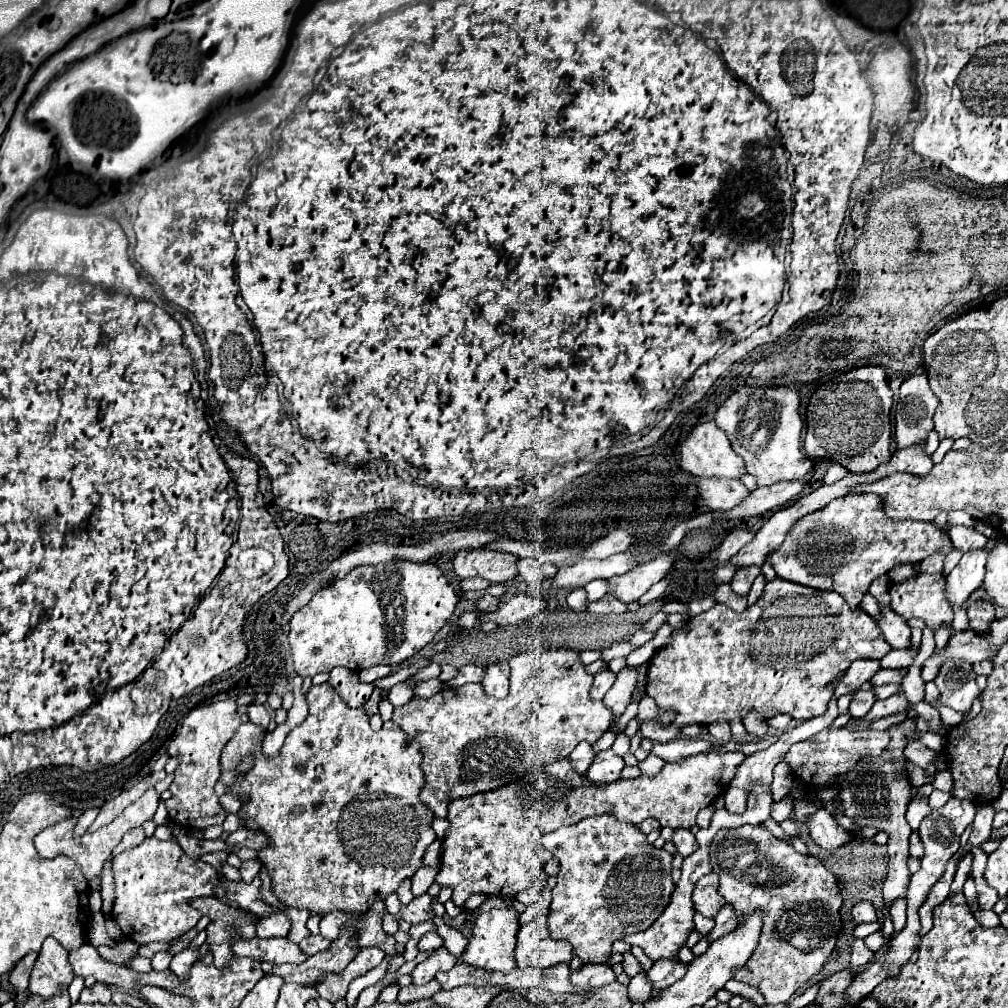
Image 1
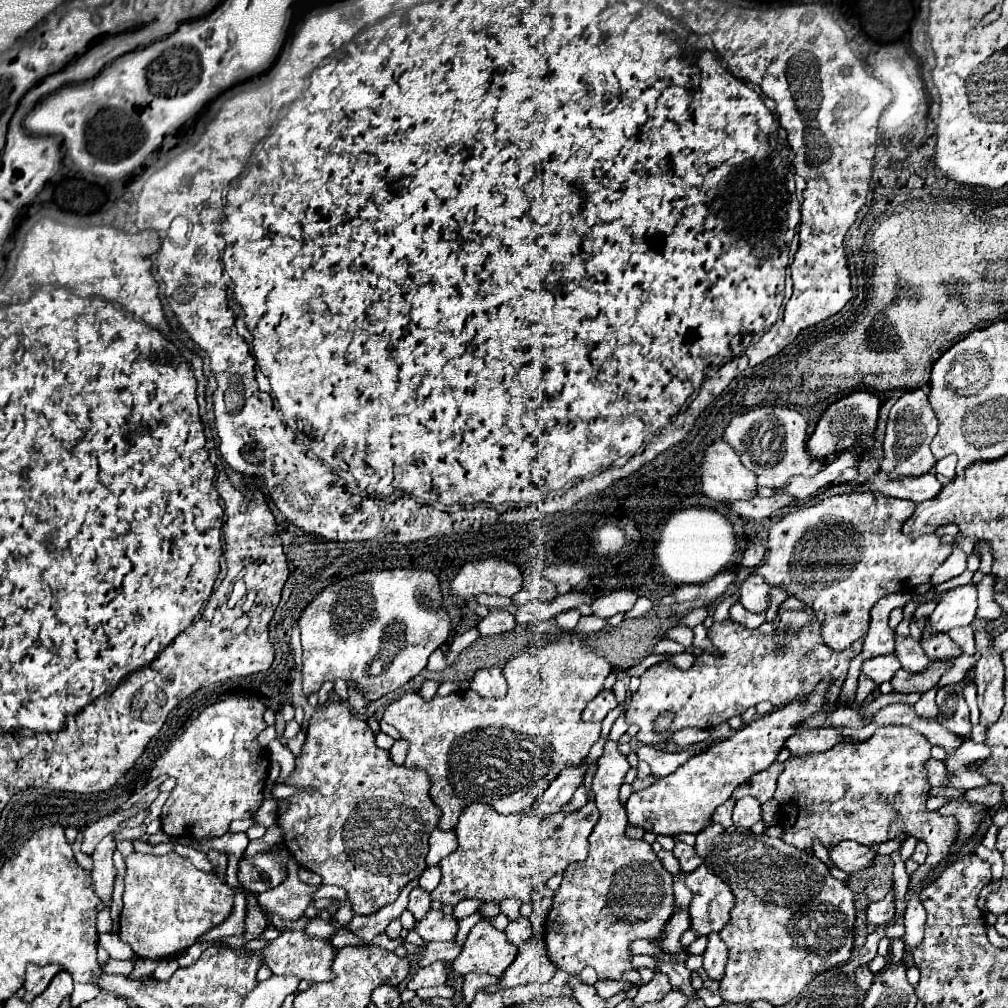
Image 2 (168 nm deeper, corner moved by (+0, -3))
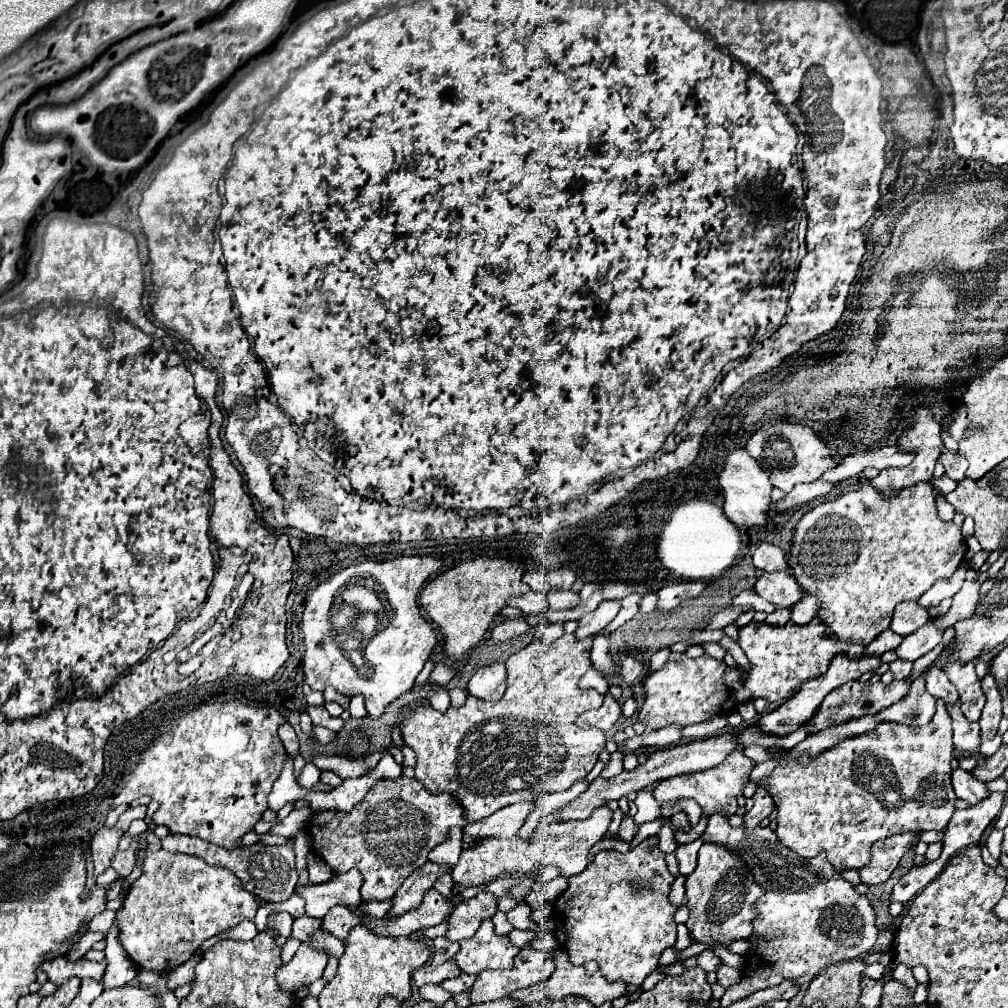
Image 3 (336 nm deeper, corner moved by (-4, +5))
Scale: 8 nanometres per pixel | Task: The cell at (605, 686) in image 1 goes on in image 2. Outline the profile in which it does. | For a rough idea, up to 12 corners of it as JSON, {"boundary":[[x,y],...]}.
{"boundary":[[601,690],[585,706],[583,720],[601,722],[615,706],[613,690]]}

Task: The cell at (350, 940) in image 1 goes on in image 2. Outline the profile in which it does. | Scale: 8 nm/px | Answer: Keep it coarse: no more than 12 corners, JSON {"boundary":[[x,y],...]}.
{"boundary":[[417,880],[393,904],[371,916],[355,916],[347,930],[365,944],[401,916]]}

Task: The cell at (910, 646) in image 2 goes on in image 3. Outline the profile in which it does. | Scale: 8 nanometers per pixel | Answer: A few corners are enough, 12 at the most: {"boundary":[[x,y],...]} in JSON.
{"boundary":[[943,670],[925,672],[927,690],[945,706],[957,702],[955,686]]}

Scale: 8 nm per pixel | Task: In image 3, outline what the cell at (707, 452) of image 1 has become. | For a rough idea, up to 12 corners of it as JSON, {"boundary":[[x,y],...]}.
{"boundary":[[747,450],[719,474],[723,510],[739,528],[769,524],[773,484]]}

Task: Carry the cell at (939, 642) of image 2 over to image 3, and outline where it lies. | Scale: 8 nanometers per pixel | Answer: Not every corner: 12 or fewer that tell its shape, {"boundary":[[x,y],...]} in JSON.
{"boundary":[[947,662],[945,674],[957,688],[961,712],[977,722],[985,694],[975,664]]}

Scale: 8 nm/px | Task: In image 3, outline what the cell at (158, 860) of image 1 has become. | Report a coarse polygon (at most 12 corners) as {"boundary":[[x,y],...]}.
{"boundary":[[147,850],[117,912],[139,970],[165,974],[251,920],[229,870]]}

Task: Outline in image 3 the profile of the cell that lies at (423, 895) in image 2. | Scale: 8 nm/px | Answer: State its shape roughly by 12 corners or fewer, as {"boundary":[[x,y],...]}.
{"boundary":[[429,890],[397,920],[361,916],[379,934],[409,936],[441,924],[455,904]]}

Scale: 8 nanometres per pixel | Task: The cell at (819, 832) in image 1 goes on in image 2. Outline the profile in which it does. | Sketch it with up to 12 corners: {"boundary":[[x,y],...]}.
{"boundary":[[853,840],[827,848],[833,864],[849,874],[869,866],[875,856]]}

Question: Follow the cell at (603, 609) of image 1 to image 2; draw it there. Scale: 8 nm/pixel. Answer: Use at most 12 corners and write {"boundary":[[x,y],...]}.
{"boundary":[[581,640],[535,644],[509,687],[383,720],[409,740],[453,830],[473,802],[521,812],[601,736],[583,722],[611,664]]}

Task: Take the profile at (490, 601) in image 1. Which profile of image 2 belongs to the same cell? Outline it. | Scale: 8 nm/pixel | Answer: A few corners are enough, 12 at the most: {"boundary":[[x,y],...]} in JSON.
{"boundary":[[491,608],[479,622],[483,636],[495,636],[515,628],[509,610]]}

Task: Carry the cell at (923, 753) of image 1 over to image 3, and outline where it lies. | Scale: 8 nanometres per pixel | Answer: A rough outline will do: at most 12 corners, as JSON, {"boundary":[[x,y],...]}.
{"boundary":[[953,770],[957,798],[967,804],[979,804],[989,796],[985,784],[971,772]]}

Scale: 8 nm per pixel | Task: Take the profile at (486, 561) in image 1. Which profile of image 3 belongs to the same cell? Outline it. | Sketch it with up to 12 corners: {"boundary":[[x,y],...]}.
{"boundary":[[475,558],[423,588],[449,664],[465,660],[509,598],[521,564]]}

